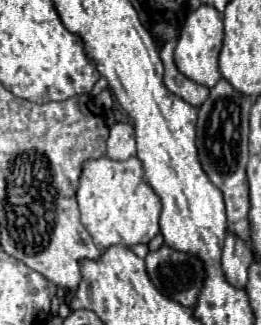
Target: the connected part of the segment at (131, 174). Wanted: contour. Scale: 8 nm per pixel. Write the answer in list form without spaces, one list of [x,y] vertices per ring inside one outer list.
[[[108,156],[90,158],[82,164],[82,174],[76,192],[82,224],[90,232],[94,244],[106,250],[112,244],[148,244],[158,234],[158,218],[160,218],[160,202],[154,190],[144,180],[142,162],[132,156],[128,160],[112,160]]]

